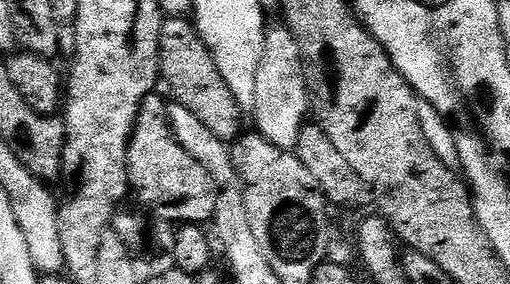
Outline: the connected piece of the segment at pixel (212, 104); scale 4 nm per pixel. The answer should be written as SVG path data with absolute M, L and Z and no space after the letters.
M171 18L164 23L159 36L159 70L162 83L167 83L168 90L175 95L174 103L185 106L189 114L195 114L197 122L201 122L209 134L224 142L239 139L244 113L233 98L233 90L225 86L225 78L221 78L211 51L186 19Z

